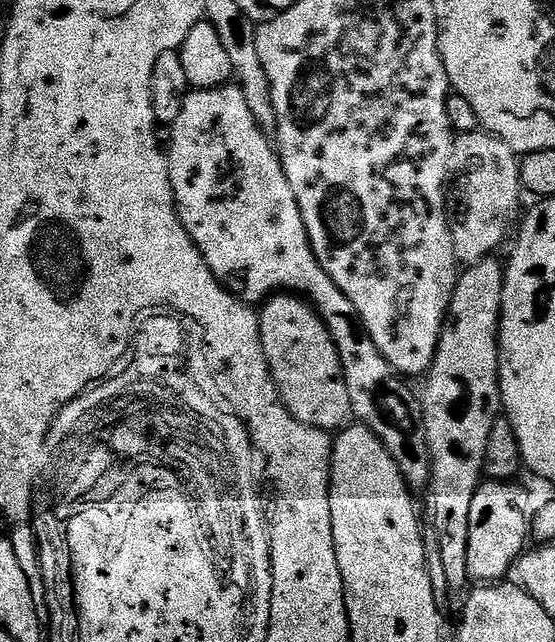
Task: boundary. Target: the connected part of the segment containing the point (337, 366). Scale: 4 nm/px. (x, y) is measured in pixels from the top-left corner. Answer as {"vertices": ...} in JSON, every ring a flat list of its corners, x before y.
{"vertices":[[277,294,269,296,264,301,258,315,260,317,262,350,266,354,265,364,270,366,276,389,286,406,286,410,290,410,290,414,295,420,311,428,320,428,329,434,343,429,352,416,350,394,346,390,338,350,330,338,330,330,326,330,322,318,316,313,316,309,299,295]]}

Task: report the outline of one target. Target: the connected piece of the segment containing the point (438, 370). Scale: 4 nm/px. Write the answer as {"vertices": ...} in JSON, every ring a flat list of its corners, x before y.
{"vertices":[[489,258,465,267,457,275,436,357,423,377,424,393,421,391,418,396,432,459,430,524,438,534,446,582,456,594,463,593,470,584,466,566,466,550,470,547,470,506,482,483,490,430,502,412,500,311,504,269,505,265,499,259]]}

